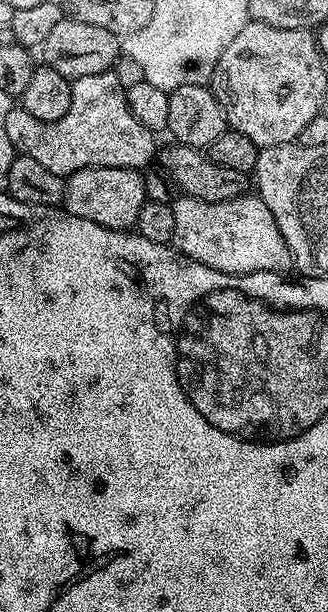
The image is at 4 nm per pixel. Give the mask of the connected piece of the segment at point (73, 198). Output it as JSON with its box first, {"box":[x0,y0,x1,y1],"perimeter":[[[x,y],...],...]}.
{"box":[61,167,146,231],"perimeter":[[[89,167],[65,176],[66,188],[61,206],[76,217],[84,217],[84,221],[96,221],[96,225],[104,225],[104,229],[113,231],[130,231],[137,224],[140,209],[146,204],[142,171],[132,167]]]}

